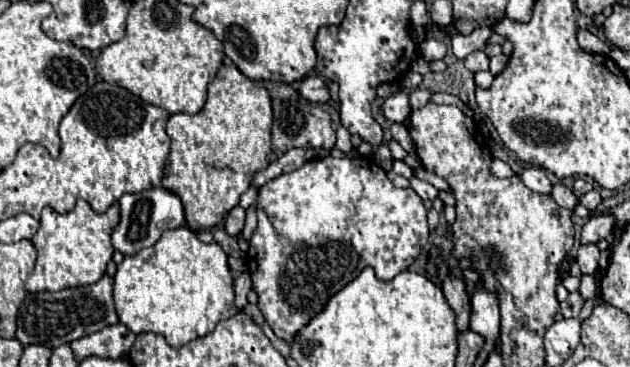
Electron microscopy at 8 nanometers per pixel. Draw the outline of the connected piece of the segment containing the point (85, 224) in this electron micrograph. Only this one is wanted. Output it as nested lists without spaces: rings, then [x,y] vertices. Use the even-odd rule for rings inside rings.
[[[78,200],[74,210],[68,214],[58,214],[52,208],[44,208],[40,228],[32,236],[32,244],[38,250],[38,260],[32,276],[26,282],[26,290],[46,292],[98,282],[106,274],[106,264],[112,260],[114,254],[112,232],[118,226],[118,220],[120,220],[118,202],[114,202],[104,214],[96,214],[84,200]]]

